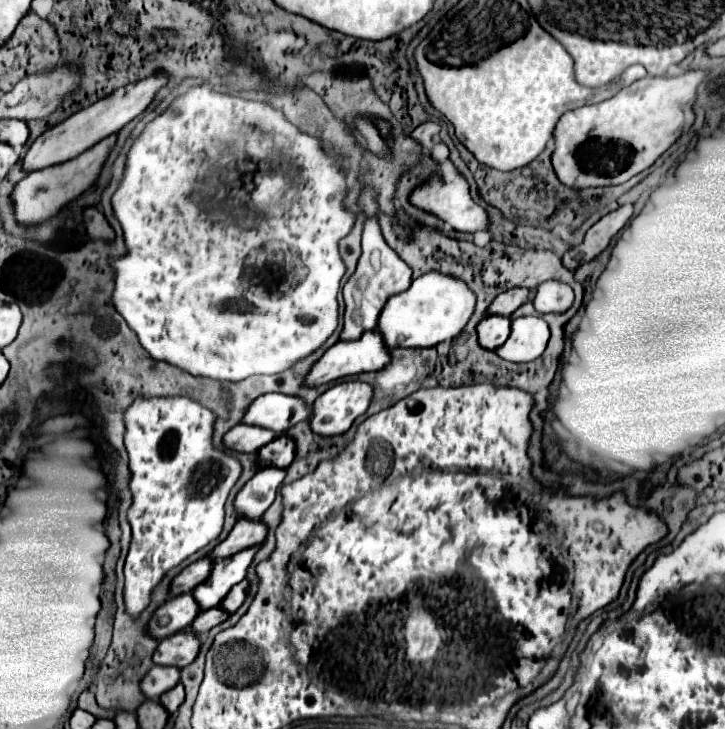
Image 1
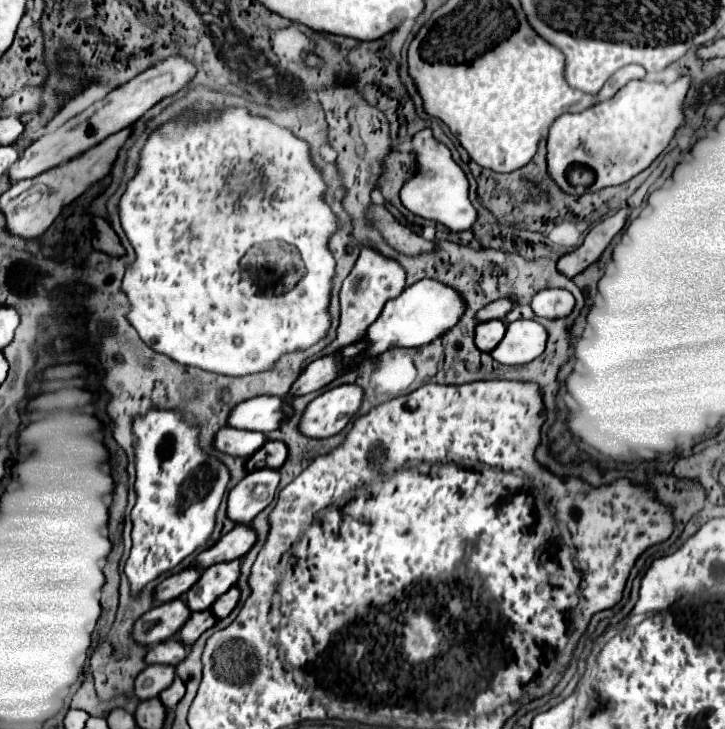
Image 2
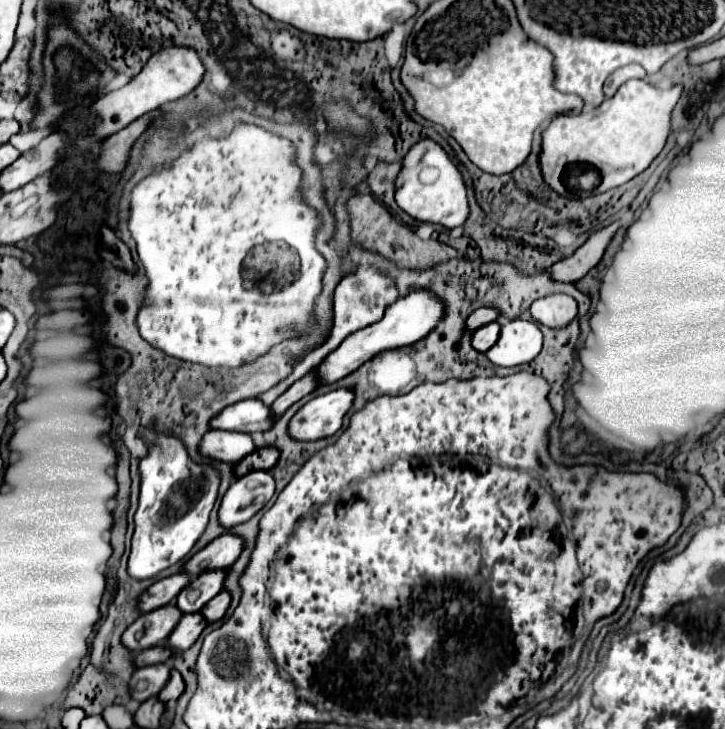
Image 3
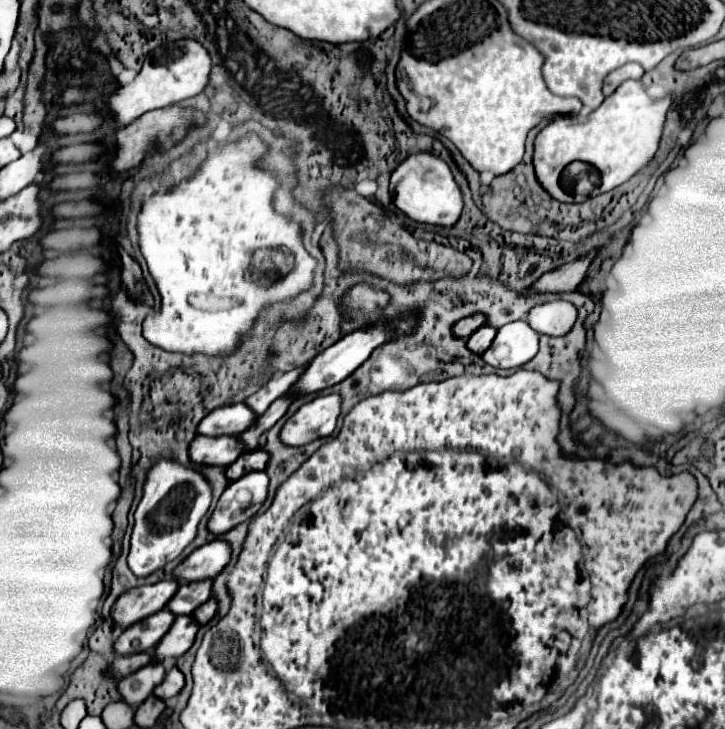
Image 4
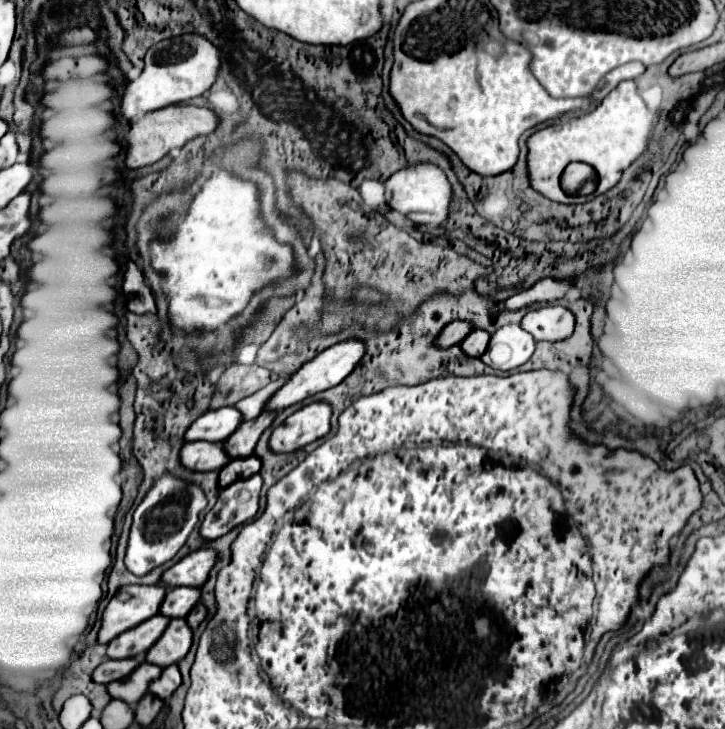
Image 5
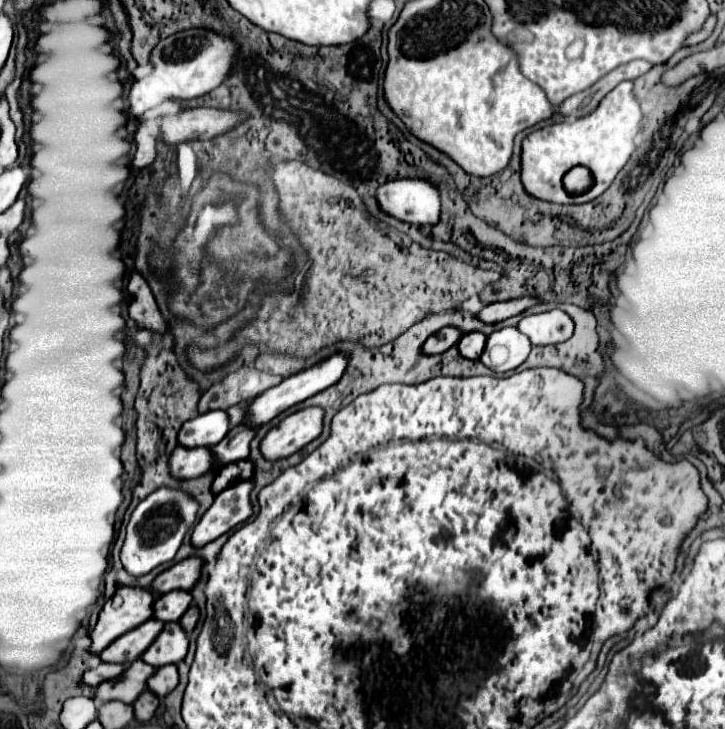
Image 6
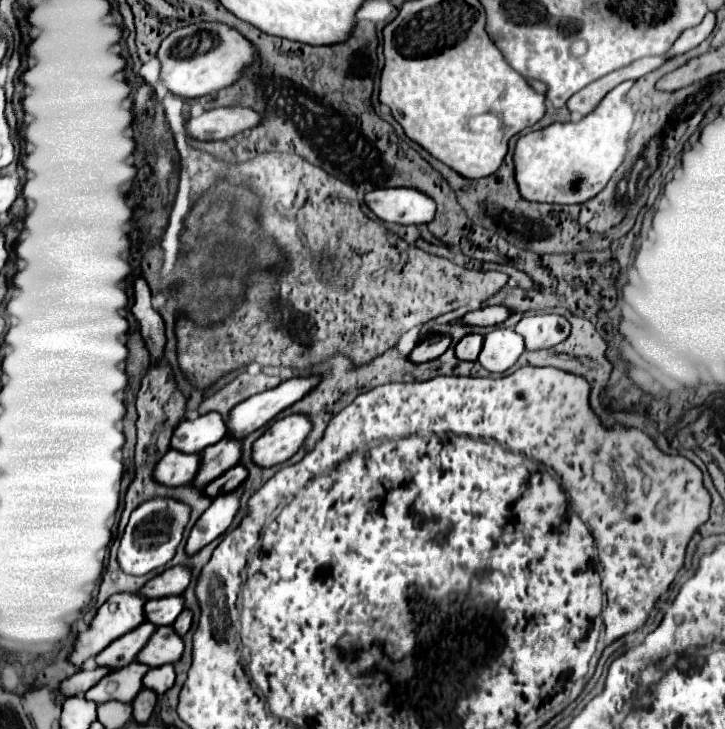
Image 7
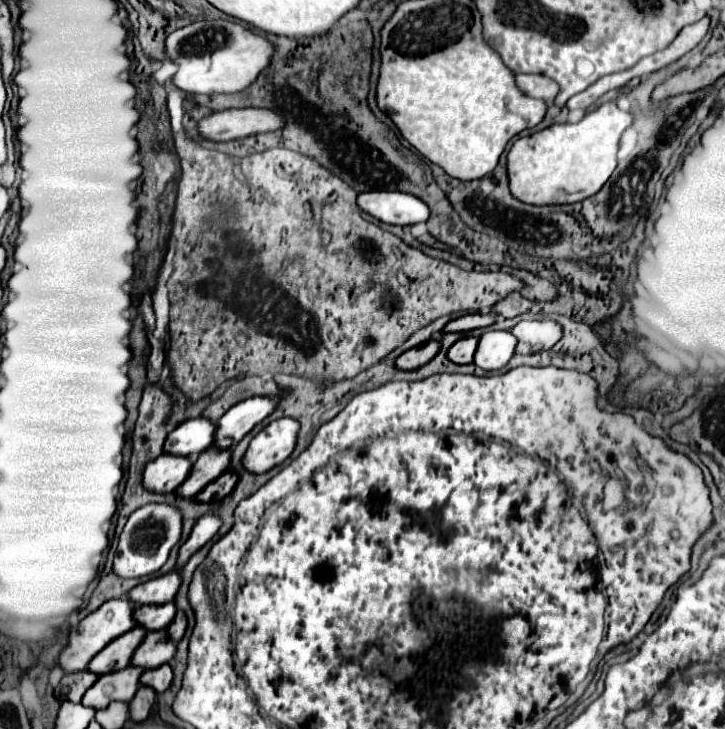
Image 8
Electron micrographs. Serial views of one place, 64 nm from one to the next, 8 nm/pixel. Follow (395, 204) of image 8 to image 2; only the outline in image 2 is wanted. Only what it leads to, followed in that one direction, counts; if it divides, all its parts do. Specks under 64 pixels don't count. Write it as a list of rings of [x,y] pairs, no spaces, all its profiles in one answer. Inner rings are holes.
[[[424,128],[424,130],[416,132],[414,138],[412,138],[412,144],[414,144],[416,154],[418,154],[418,172],[416,172],[414,178],[410,178],[404,184],[404,188],[400,192],[402,204],[410,212],[414,212],[422,218],[436,220],[436,222],[448,226],[452,232],[472,230],[472,226],[478,220],[478,212],[476,212],[476,208],[472,206],[472,202],[468,198],[466,174],[452,160],[450,150],[432,136],[430,128]]]

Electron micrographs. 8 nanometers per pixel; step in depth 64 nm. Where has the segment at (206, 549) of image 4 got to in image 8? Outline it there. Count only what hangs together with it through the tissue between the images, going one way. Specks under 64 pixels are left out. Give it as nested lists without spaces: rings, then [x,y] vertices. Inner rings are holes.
[[[172,570],[164,576],[152,578],[128,592],[130,600],[136,600],[136,604],[164,604],[174,600],[178,588],[182,584],[182,576],[178,570]]]

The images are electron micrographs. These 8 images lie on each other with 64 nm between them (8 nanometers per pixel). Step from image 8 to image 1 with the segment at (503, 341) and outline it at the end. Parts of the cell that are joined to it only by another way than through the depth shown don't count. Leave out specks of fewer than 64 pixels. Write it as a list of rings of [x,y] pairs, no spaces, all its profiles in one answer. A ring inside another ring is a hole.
[[[520,316],[512,320],[512,332],[496,354],[508,362],[532,362],[544,352],[548,336],[550,330],[542,316]]]

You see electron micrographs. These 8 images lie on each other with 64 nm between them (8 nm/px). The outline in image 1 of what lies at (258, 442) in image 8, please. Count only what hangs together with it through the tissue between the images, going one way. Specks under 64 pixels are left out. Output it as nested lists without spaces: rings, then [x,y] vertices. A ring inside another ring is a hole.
[[[350,380],[336,384],[312,404],[312,408],[316,408],[316,416],[312,416],[310,426],[322,436],[344,434],[356,418],[366,414],[372,398],[374,388],[368,382]]]

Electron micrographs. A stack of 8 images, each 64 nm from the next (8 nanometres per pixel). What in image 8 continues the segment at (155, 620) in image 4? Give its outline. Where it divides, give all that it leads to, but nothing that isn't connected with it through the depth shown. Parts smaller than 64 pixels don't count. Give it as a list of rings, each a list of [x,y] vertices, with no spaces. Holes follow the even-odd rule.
[[[136,626],[136,628],[132,628],[132,632],[126,632],[124,636],[112,640],[108,644],[108,648],[100,650],[100,654],[96,654],[90,660],[88,670],[90,672],[100,672],[100,676],[102,676],[104,672],[126,668],[130,664],[134,652],[136,652],[136,648],[142,644],[146,634],[148,634],[146,628]]]

